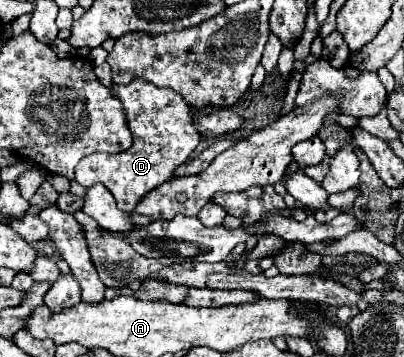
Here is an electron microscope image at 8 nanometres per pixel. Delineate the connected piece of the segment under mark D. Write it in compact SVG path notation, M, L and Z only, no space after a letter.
M135 79L129 85L111 85L111 93L125 107L133 145L119 155L93 153L83 157L75 169L75 177L87 189L97 183L105 185L121 211L133 211L149 191L169 181L171 173L191 157L201 135L193 125L191 107L169 87L155 87L149 81Z

